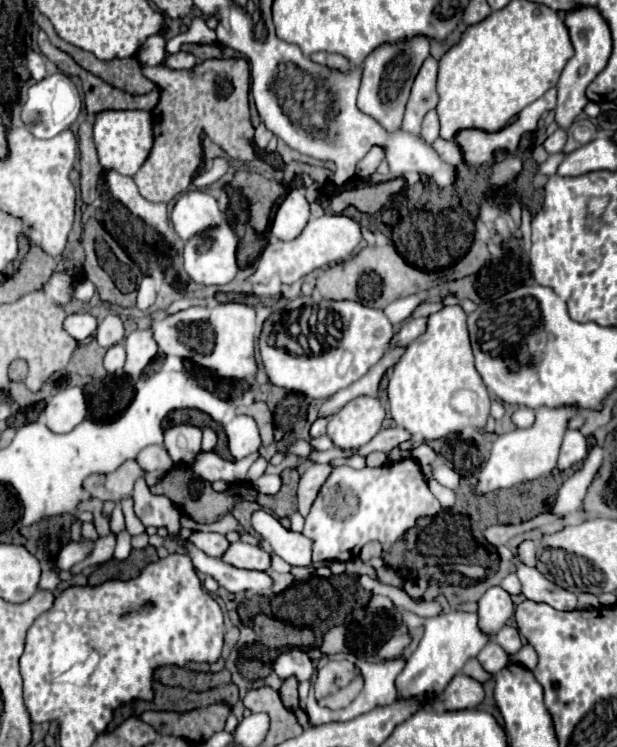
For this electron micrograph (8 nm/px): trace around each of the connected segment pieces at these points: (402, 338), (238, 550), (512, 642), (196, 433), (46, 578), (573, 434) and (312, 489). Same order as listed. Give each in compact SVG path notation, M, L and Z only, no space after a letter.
M420 316L420 318L408 318L402 328L394 334L392 338L392 346L406 346L410 342L414 342L420 334L426 332L426 326L428 326L428 318L426 316Z
M236 542L236 544L230 544L230 548L228 548L228 552L224 554L222 560L236 566L236 568L266 572L266 570L270 570L272 552L264 550L262 546L256 546L256 544Z
M504 626L496 636L494 640L506 650L506 652L518 652L522 648L522 640L520 640L520 632L512 626Z
M178 424L164 432L164 448L178 466L184 466L198 450L202 442L202 430L192 424Z
M52 570L42 572L42 578L40 578L40 588L42 590L54 590L58 584L60 584L58 572L52 572Z
M568 430L564 434L560 456L558 456L558 470L568 470L570 466L582 462L588 456L588 444L586 438L578 430Z
M312 464L302 476L300 476L300 482L298 482L298 512L302 516L308 514L314 498L318 496L320 492L320 486L324 484L324 480L328 478L328 474L332 472L332 466L330 464Z

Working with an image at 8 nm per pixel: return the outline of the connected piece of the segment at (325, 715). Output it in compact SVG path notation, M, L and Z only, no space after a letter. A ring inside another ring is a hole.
M356 658L356 666L360 668L362 676L364 676L364 688L360 692L360 696L346 708L342 710L330 710L330 708L322 708L316 698L314 698L314 690L310 688L310 694L308 694L308 700L306 700L306 710L310 712L310 724L312 726L320 726L320 724L328 724L328 722L348 722L360 714L366 714L378 706L388 706L394 702L396 698L396 688L394 688L394 680L396 676L402 672L404 668L404 660L384 660L384 662L366 662L366 660L360 660Z

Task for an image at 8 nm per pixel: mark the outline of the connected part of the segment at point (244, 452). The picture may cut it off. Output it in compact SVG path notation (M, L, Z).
M236 416L232 422L228 422L224 426L224 430L226 430L226 436L228 436L230 454L236 460L246 458L248 454L252 454L260 448L258 426L250 416Z

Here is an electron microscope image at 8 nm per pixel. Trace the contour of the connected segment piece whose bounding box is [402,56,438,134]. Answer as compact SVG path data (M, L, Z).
M430 56L412 86L412 94L410 100L406 104L406 114L404 114L404 122L402 122L402 130L412 132L412 134L420 134L420 124L422 118L436 108L438 104L438 92L436 92L436 72L438 72L438 62Z

